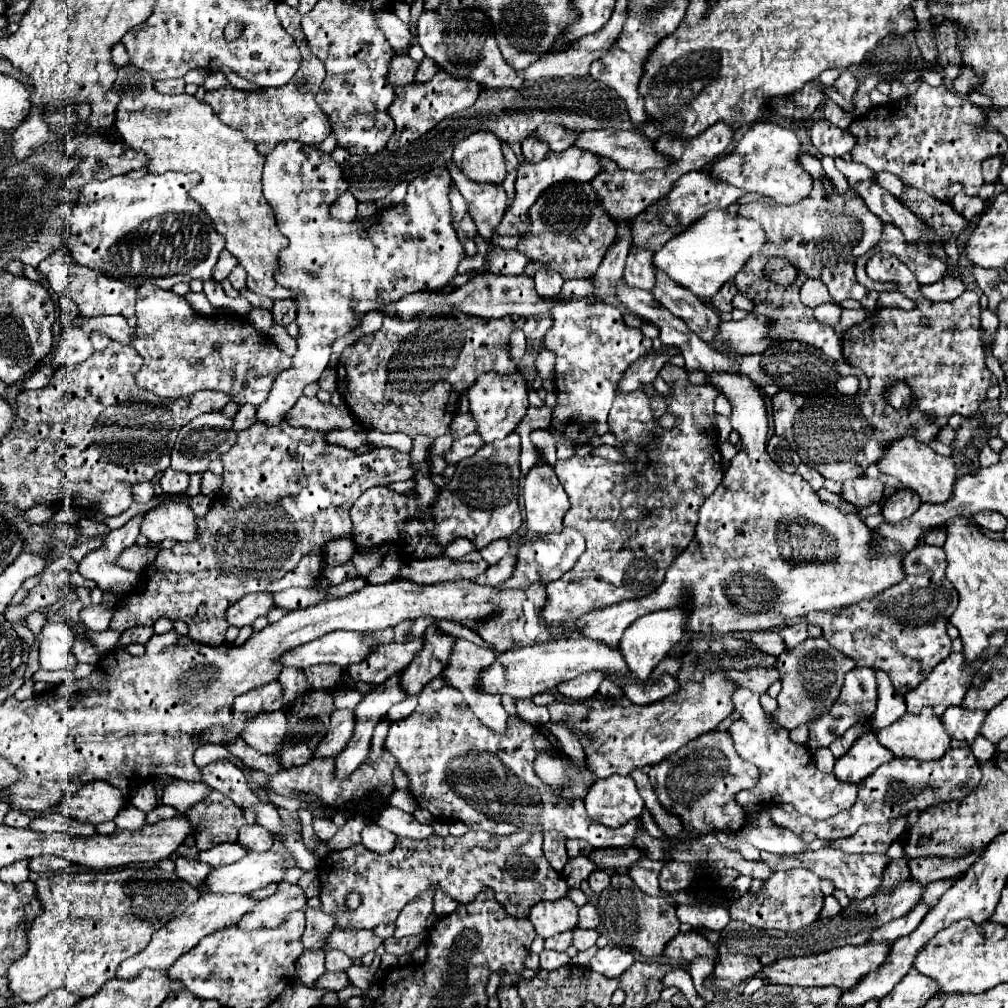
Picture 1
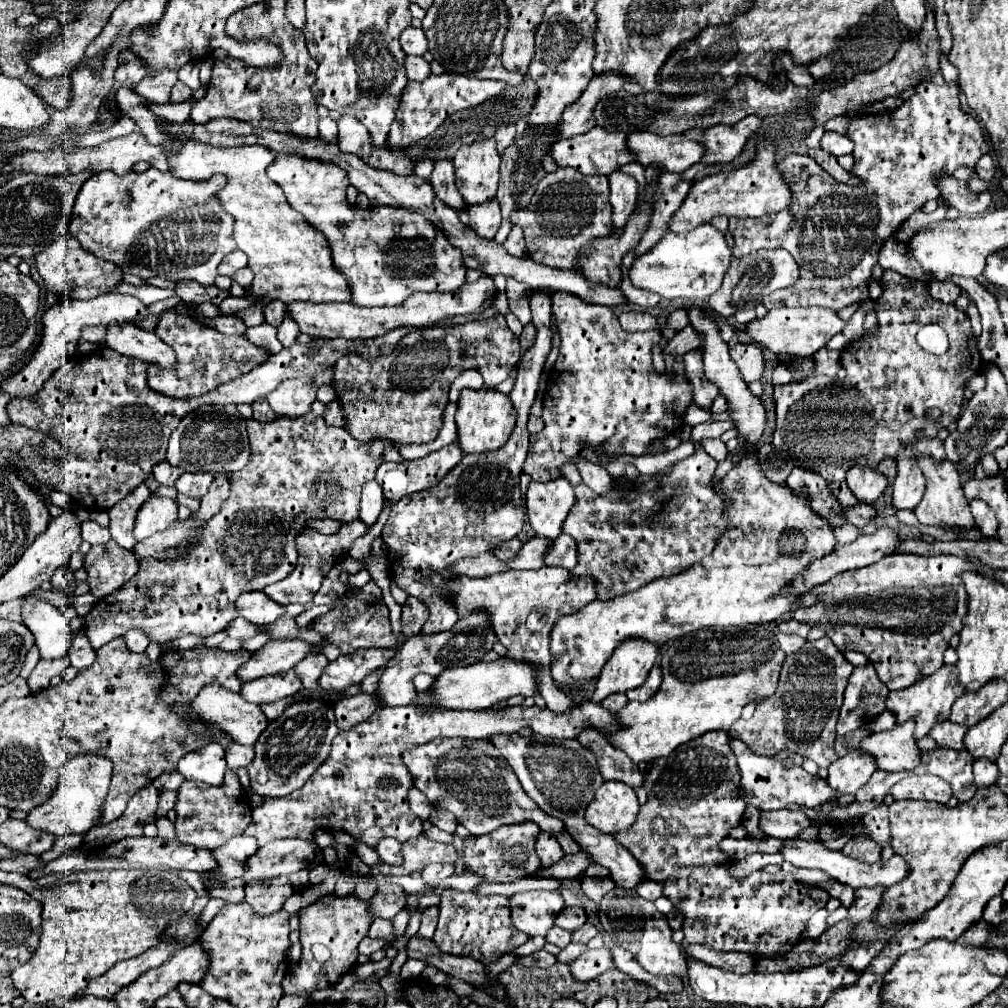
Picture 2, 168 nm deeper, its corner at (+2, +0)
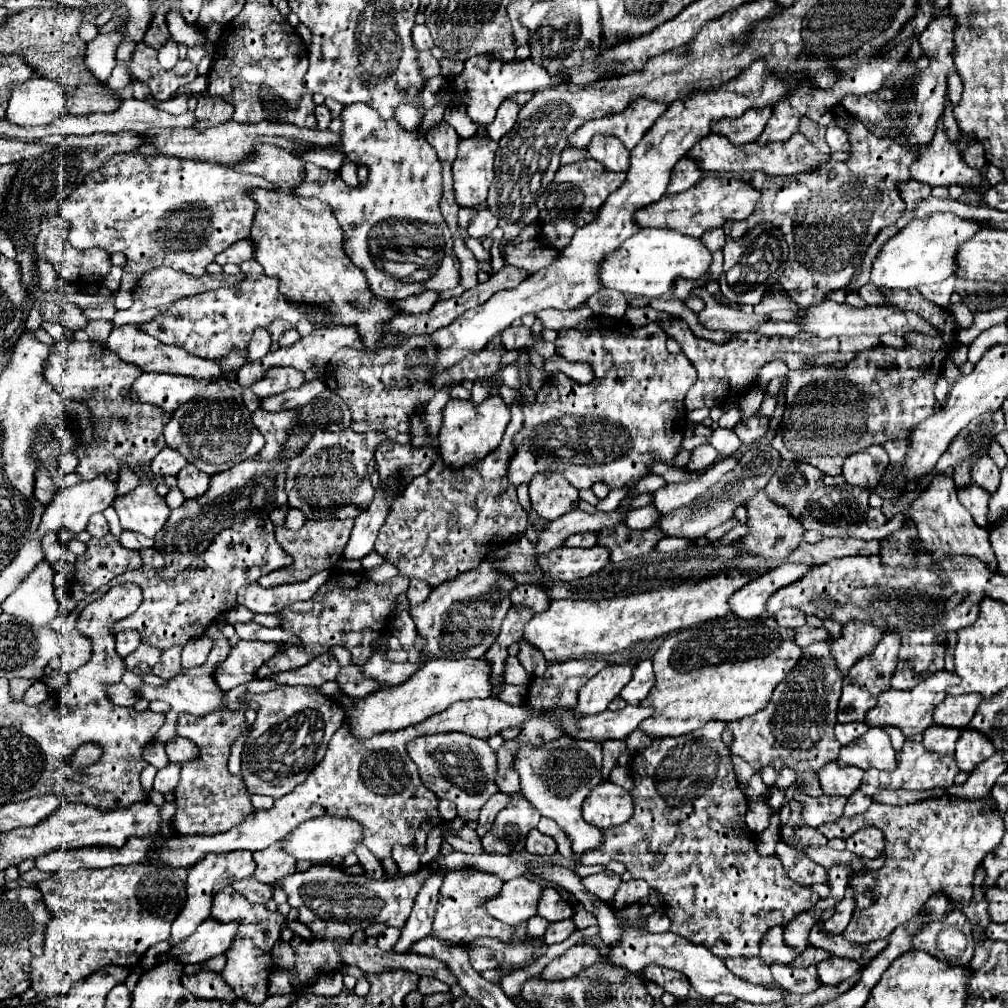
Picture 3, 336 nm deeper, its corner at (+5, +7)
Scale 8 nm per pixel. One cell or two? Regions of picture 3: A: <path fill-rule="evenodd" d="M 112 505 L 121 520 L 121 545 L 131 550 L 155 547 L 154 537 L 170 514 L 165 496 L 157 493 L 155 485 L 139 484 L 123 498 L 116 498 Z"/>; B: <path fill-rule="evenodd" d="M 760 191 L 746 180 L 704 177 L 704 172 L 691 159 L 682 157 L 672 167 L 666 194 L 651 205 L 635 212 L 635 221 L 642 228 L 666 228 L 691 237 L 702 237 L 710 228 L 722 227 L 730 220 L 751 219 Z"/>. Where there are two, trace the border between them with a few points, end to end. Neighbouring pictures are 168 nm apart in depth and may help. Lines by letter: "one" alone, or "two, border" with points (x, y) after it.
A: two, border (123, 529), (136, 531), (153, 538)
B: two, border (703, 176), (680, 192), (665, 194)

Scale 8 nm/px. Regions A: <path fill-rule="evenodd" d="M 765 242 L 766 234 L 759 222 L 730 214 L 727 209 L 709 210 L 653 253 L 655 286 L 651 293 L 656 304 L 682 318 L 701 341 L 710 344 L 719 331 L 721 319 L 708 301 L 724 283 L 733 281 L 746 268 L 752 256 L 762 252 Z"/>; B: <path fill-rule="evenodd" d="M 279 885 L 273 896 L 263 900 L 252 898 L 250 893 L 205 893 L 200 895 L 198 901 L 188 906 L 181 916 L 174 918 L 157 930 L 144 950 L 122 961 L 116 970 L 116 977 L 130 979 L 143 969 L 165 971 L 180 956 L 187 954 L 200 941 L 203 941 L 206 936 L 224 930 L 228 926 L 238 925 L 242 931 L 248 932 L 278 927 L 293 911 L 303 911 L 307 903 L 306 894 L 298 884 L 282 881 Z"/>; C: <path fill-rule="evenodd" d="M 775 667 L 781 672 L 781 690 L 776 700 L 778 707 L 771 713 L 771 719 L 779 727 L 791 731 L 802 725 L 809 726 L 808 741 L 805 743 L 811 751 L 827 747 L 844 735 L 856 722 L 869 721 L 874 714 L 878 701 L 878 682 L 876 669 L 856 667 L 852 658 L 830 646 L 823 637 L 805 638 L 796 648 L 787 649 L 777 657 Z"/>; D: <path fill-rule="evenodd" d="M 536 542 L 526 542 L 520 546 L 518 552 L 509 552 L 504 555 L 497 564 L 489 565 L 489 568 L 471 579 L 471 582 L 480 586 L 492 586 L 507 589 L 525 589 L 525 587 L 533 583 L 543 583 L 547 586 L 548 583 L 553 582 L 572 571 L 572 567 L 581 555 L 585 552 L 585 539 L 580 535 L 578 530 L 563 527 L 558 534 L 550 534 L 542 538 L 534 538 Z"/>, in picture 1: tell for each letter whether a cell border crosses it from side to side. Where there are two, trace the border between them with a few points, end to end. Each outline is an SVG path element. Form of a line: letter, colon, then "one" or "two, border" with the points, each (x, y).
A: two, border (655, 269), (659, 268), (678, 284), (688, 288), (697, 297), (708, 300)
B: two, border (261, 901), (249, 910), (237, 924)
C: two, border (855, 668), (852, 668), (843, 678), (839, 694), (831, 706), (808, 725)
D: two, border (515, 554), (512, 573), (499, 586)

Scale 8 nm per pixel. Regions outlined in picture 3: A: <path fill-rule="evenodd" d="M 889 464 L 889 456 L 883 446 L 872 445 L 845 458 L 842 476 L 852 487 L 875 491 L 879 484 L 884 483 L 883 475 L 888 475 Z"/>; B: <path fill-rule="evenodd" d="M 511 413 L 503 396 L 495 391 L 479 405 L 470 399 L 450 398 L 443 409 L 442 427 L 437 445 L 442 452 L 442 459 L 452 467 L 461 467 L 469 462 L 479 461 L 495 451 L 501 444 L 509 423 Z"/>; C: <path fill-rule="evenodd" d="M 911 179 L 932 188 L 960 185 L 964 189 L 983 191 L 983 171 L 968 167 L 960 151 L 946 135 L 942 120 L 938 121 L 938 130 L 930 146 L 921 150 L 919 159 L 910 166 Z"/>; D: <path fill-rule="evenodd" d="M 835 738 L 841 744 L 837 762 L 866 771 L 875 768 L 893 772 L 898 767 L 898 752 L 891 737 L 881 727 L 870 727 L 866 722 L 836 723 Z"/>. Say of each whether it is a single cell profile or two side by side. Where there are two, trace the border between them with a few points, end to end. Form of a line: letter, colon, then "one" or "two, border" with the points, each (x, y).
A: one
B: one
C: one
D: two, border (870, 728), (856, 737), (842, 746)

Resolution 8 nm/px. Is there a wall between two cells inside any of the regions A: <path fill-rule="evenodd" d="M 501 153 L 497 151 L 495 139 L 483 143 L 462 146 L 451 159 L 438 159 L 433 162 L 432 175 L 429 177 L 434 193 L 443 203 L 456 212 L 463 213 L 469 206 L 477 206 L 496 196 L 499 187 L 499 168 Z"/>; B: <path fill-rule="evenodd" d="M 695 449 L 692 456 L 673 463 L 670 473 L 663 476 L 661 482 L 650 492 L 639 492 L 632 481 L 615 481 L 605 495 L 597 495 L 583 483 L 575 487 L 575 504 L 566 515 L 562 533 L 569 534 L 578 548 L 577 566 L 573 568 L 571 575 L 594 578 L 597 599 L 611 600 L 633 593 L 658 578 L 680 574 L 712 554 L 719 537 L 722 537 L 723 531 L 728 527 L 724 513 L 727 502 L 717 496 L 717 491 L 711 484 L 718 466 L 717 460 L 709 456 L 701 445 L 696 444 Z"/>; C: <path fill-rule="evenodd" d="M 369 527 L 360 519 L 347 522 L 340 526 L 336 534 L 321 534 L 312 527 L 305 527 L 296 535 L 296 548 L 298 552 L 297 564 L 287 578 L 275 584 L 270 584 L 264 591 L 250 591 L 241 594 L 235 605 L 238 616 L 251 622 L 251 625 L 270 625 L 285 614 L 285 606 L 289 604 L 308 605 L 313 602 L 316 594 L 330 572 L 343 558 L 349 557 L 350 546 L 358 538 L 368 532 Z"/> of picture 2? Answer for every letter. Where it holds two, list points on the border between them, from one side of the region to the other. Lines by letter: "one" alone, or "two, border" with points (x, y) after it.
A: two, border (451, 159), (450, 161), (454, 168), (454, 185), (466, 207)
B: one
C: two, border (262, 591), (273, 599), (284, 606)

